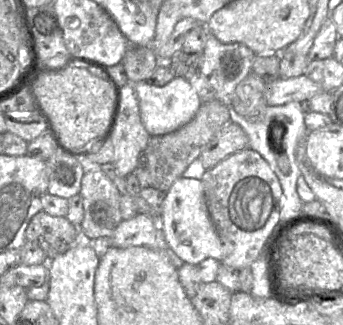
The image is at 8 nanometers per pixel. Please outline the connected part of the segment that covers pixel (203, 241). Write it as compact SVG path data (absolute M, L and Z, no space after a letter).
M180 177L172 184L158 216L158 225L167 248L184 263L198 265L207 258L222 261L223 246L208 212L201 180Z

